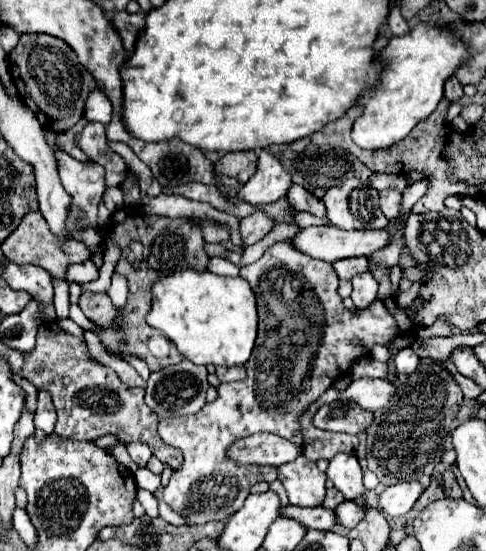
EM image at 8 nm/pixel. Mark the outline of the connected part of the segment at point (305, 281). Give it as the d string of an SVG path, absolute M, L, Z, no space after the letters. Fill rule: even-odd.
M289 240L277 242L267 252L251 264L251 268L241 268L241 276L251 284L255 298L257 298L257 316L259 316L259 332L255 340L255 348L251 358L245 362L247 378L241 382L221 384L219 396L215 402L205 404L197 414L159 420L159 432L165 432L167 440L181 440L183 464L179 470L171 474L169 484L163 488L163 500L187 520L187 526L227 520L235 514L253 484L266 481L271 483L277 479L277 468L273 466L259 466L252 464L233 464L225 458L225 450L237 438L251 436L257 432L273 432L273 434L301 434L299 422L295 416L299 408L315 402L347 368L361 356L369 356L373 344L387 344L397 330L395 318L387 312L381 300L375 300L367 310L351 312L343 306L341 296L337 294L339 278L329 262L315 260L307 254L297 252ZM335 326L343 328L343 346L339 346L341 338L335 334L327 334Z

